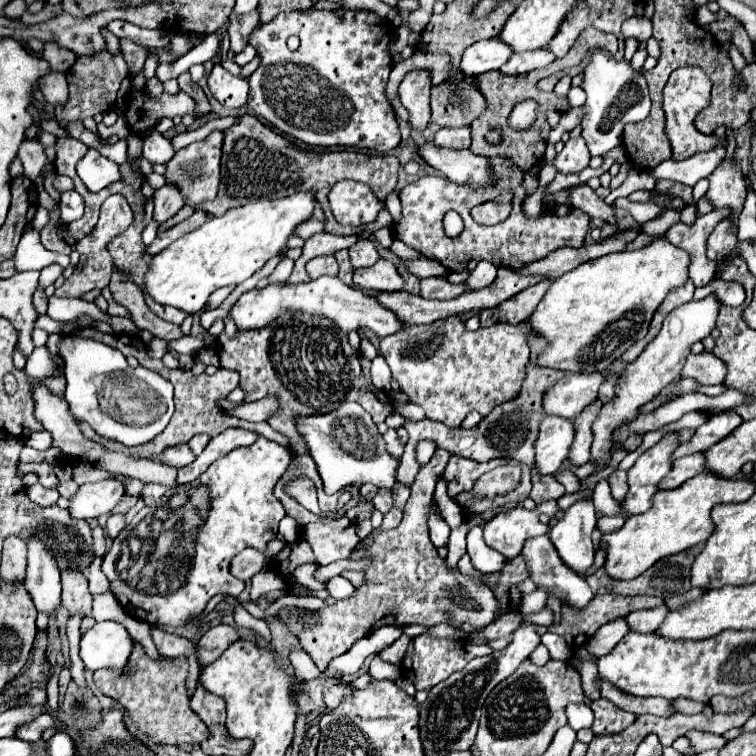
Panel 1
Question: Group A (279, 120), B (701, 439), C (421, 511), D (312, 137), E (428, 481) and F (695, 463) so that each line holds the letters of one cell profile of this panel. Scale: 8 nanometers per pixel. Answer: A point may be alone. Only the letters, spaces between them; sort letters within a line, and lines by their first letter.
A D
B
C E
F

